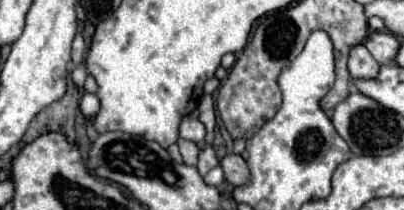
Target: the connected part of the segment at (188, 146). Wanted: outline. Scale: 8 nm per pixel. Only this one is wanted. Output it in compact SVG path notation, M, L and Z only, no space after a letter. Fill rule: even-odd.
M178 138L178 148L180 148L180 154L182 154L182 158L184 158L184 164L194 166L194 164L198 162L198 152L200 152L200 150L198 150L198 146L196 146L194 142Z

